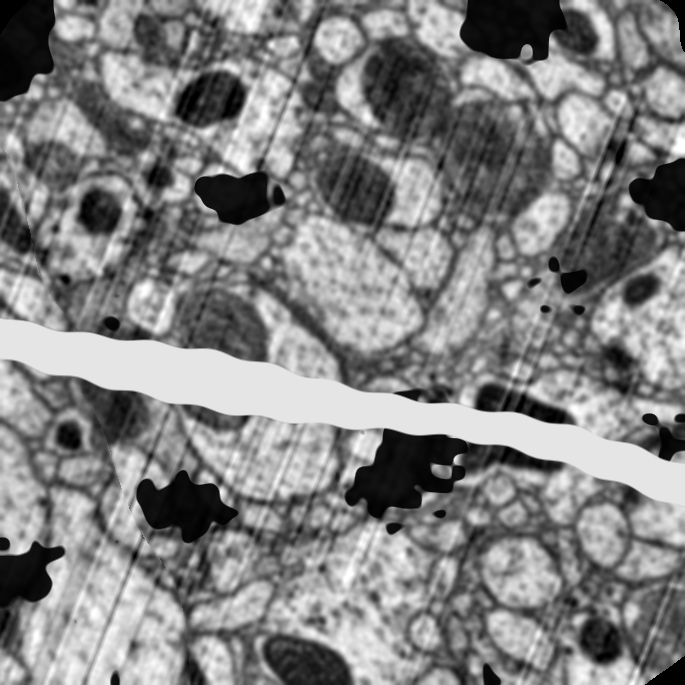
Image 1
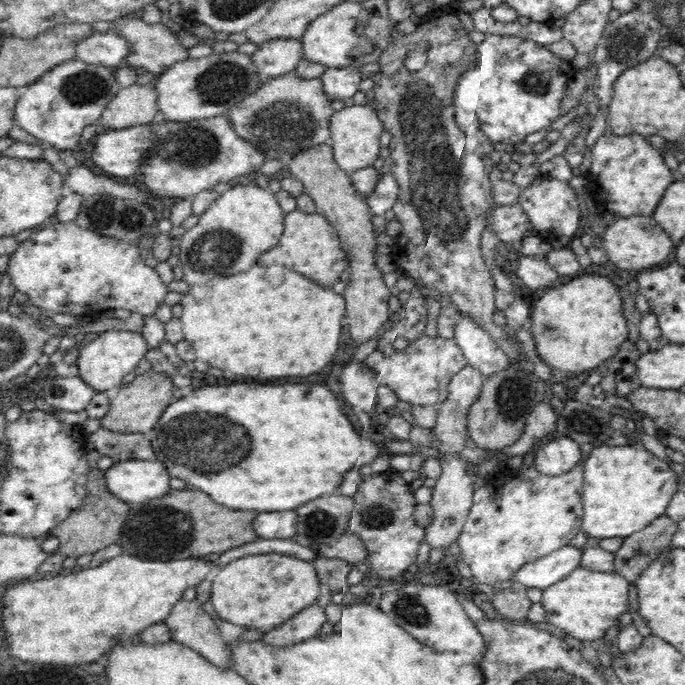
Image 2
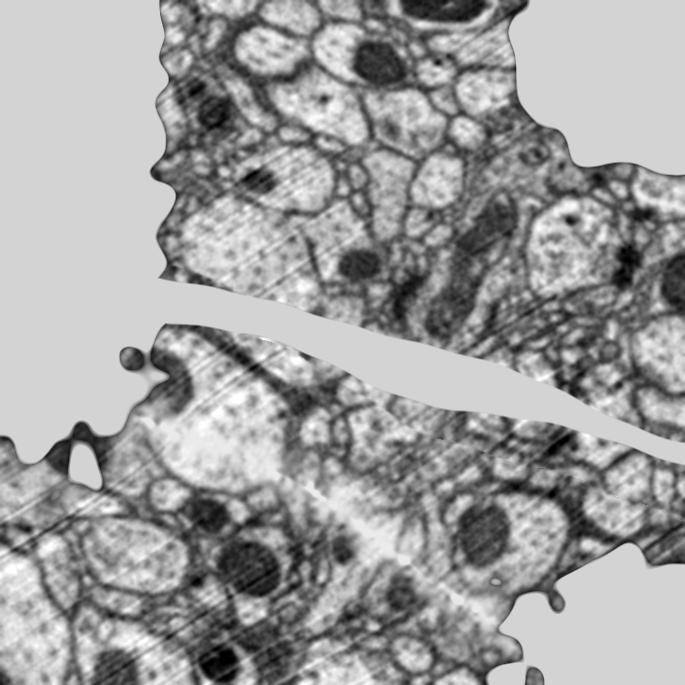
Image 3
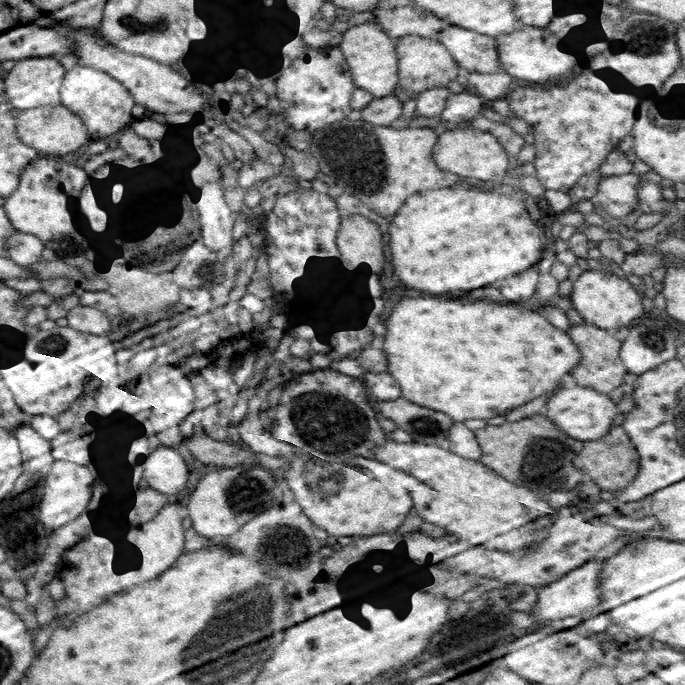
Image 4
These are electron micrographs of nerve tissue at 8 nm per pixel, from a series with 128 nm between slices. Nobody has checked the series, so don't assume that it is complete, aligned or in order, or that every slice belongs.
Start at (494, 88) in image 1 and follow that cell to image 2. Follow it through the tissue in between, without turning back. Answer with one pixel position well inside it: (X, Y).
(280, 58)

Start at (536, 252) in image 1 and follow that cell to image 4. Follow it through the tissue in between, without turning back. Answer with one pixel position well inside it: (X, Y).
(371, 66)

